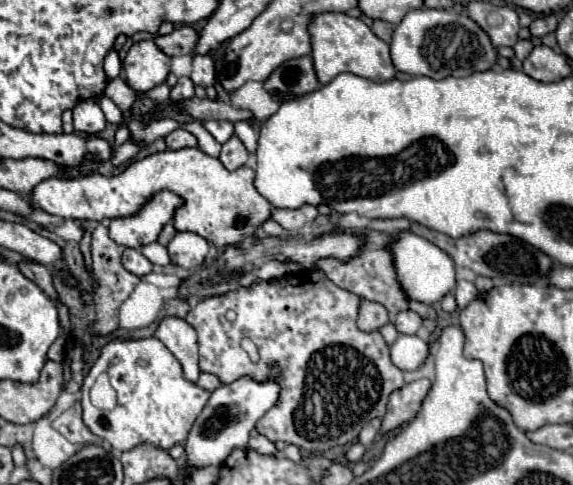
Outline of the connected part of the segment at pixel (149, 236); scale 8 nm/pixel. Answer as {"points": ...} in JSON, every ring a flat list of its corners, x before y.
{"points":[[161,191,133,217,111,219,109,235,115,243,133,247,133,249,153,243,153,241,157,241,161,227,173,219,175,207,181,203,183,201,175,193]]}

